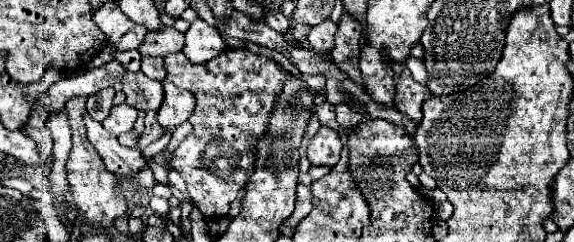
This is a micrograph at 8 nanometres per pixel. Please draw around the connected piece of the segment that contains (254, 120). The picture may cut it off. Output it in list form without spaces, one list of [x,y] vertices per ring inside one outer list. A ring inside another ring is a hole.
[[[226,49],[220,57],[204,65],[194,65],[184,53],[172,53],[164,57],[164,67],[168,81],[176,87],[194,91],[196,97],[196,107],[190,115],[194,133],[174,151],[172,167],[186,181],[186,189],[202,217],[220,219],[228,215],[230,203],[252,175],[256,145],[260,137],[268,133],[270,115],[276,109],[282,87],[292,75],[280,63],[248,49]],[[204,119],[206,123],[200,123]]]

